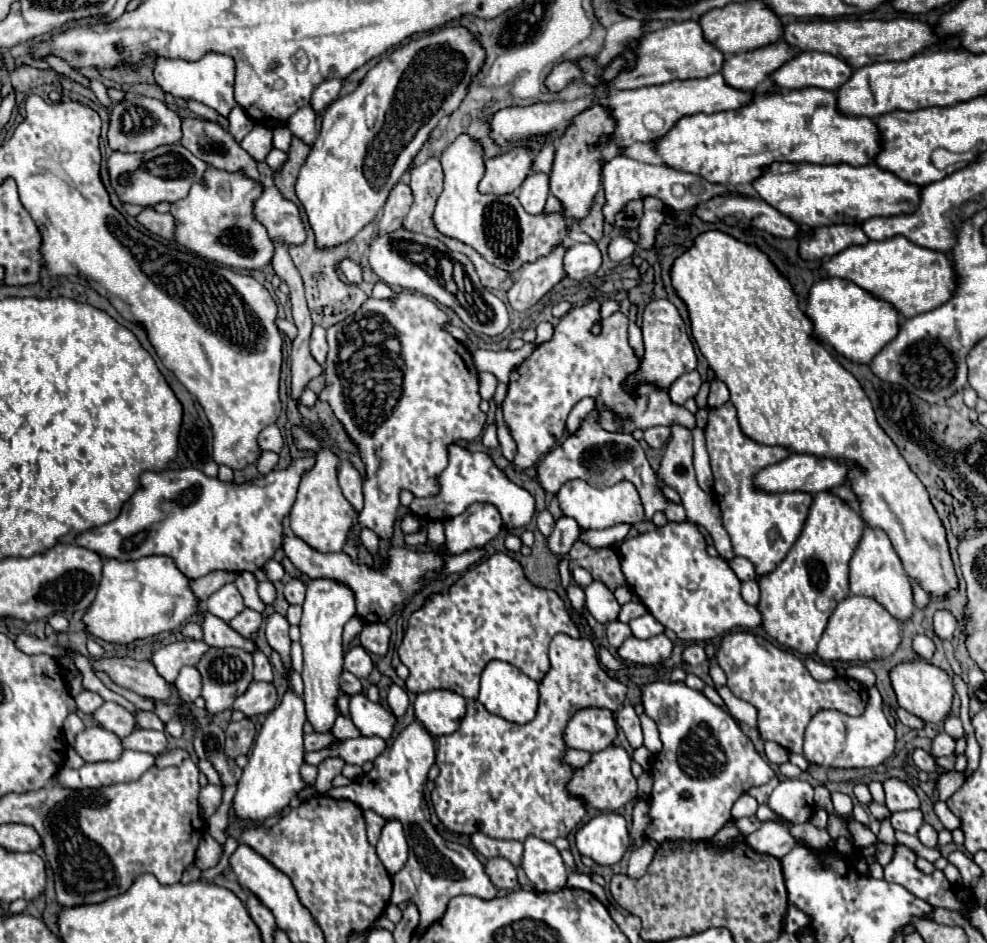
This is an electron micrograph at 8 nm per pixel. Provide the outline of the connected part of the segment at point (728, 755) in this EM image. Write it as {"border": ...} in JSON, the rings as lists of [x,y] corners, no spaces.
{"border":[[[658,680],[644,686],[642,706],[656,722],[664,744],[650,770],[654,778],[650,794],[652,824],[646,828],[646,838],[658,844],[664,840],[706,840],[732,818],[730,808],[738,796],[774,776],[774,770],[740,730],[740,724],[684,682]]]}

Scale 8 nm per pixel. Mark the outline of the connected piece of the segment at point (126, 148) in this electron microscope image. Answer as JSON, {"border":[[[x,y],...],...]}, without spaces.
{"border":[[[130,96],[112,106],[108,142],[112,150],[120,152],[148,152],[162,144],[176,144],[182,136],[182,118],[164,102],[148,96]]]}

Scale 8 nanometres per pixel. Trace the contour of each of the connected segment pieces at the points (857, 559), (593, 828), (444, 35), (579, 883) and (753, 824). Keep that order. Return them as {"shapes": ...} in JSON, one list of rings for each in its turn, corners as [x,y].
{"shapes":[[[[870,526],[864,528],[862,538],[854,550],[852,560],[850,560],[850,590],[852,590],[852,594],[874,598],[900,622],[906,622],[912,616],[914,600],[912,600],[910,578],[904,572],[902,560],[898,558],[896,550],[884,530],[870,528]]],[[[602,812],[576,832],[576,848],[596,864],[612,866],[630,848],[626,820],[616,812]]],[[[440,28],[424,38],[394,50],[388,58],[378,62],[362,80],[362,84],[348,96],[334,100],[322,118],[320,134],[304,162],[296,196],[306,210],[308,224],[316,236],[316,248],[328,250],[352,240],[368,222],[376,218],[384,206],[390,190],[406,172],[424,140],[430,136],[438,120],[458,108],[466,96],[466,88],[484,62],[484,50],[466,28]]],[[[570,872],[568,874],[568,882],[566,882],[568,888],[580,888],[580,890],[586,890],[586,892],[592,892],[606,908],[610,906],[608,900],[606,900],[606,894],[604,894],[604,888],[598,886],[590,874],[584,874],[584,872]]],[[[746,816],[746,818],[740,818],[740,820],[736,822],[736,826],[738,826],[744,834],[750,834],[750,832],[754,832],[754,830],[760,826],[760,820],[758,820],[756,816]]]]}

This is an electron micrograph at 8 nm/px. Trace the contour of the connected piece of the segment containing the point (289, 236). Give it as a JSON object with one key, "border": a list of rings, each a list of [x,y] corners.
{"border":[[[272,148],[266,156],[266,162],[257,163],[264,191],[256,200],[252,212],[256,220],[264,224],[270,238],[282,240],[284,244],[302,244],[306,240],[306,226],[300,218],[298,206],[284,200],[282,194],[274,188],[272,180],[271,168],[278,170],[284,160],[286,160],[286,154]]]}

